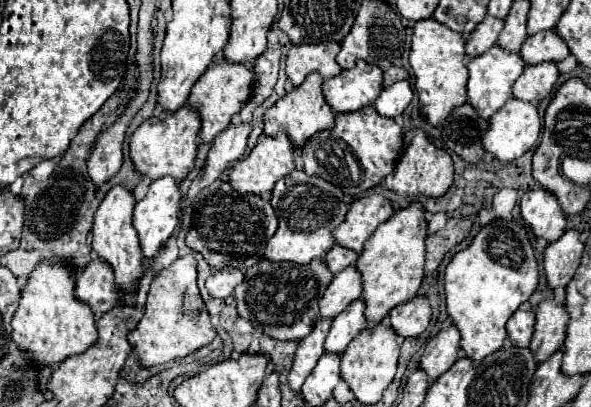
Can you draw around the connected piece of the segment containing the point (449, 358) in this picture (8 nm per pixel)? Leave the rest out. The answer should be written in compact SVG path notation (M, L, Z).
M447 326L439 334L435 334L421 356L419 368L423 368L429 380L435 380L439 374L447 372L461 358L461 332L457 326Z

